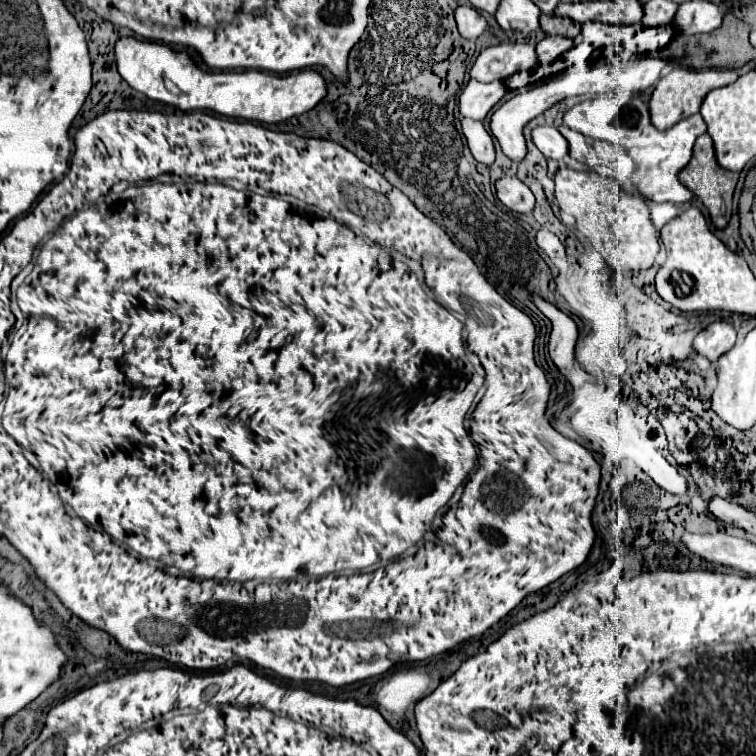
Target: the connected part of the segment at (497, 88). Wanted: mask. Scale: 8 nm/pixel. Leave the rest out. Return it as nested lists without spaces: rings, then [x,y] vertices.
[[[470,80],[458,96],[458,112],[462,118],[484,120],[490,108],[506,94],[504,82],[474,82]]]

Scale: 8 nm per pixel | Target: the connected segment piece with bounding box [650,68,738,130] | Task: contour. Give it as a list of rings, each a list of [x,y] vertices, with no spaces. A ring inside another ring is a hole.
[[[674,68],[668,72],[664,78],[658,80],[652,98],[650,98],[650,114],[652,114],[652,124],[658,130],[668,130],[680,120],[700,112],[700,104],[704,96],[720,86],[728,86],[738,78],[734,70],[688,70],[688,68]]]

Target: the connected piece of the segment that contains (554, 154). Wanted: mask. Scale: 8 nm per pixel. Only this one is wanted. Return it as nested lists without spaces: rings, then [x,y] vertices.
[[[538,126],[532,130],[532,140],[546,158],[560,160],[568,154],[566,138],[552,126]]]

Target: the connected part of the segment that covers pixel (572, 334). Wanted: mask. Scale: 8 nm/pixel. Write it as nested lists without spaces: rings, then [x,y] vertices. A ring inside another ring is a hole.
[[[532,294],[532,302],[552,322],[552,334],[548,342],[552,362],[556,366],[576,366],[576,360],[574,360],[574,346],[578,338],[576,322],[538,294]]]

